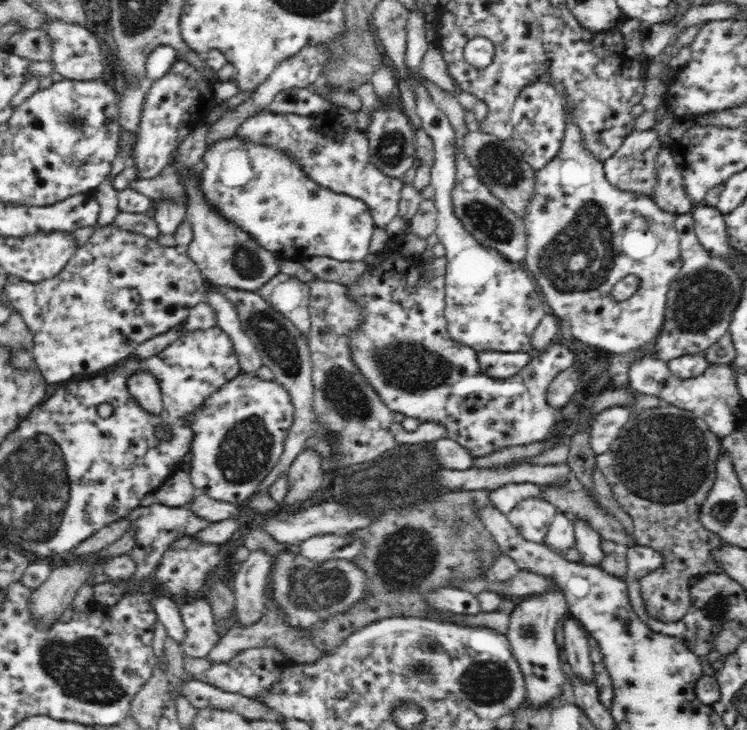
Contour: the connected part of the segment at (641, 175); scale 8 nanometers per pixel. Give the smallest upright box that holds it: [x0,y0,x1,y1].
[603,128,666,202]

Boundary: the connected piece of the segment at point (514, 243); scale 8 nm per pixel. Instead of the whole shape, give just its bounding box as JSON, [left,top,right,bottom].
[452,144,527,261]

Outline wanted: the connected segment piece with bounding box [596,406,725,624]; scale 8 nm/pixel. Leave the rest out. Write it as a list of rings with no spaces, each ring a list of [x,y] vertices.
[[[661,406],[632,414],[618,438],[613,440],[610,450],[597,457],[596,469],[608,482],[619,506],[632,517],[634,543],[650,547],[663,557],[659,570],[641,578],[640,595],[644,599],[644,610],[652,619],[664,620],[667,624],[679,621],[691,606],[688,596],[690,580],[694,576],[723,573],[712,560],[711,552],[724,547],[725,542],[720,535],[704,528],[698,516],[700,504],[706,500],[714,485],[716,458],[721,449],[720,438],[714,435],[701,417],[674,406]]]

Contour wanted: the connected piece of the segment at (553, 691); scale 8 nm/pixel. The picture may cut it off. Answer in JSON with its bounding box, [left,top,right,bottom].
[506,575,571,708]

